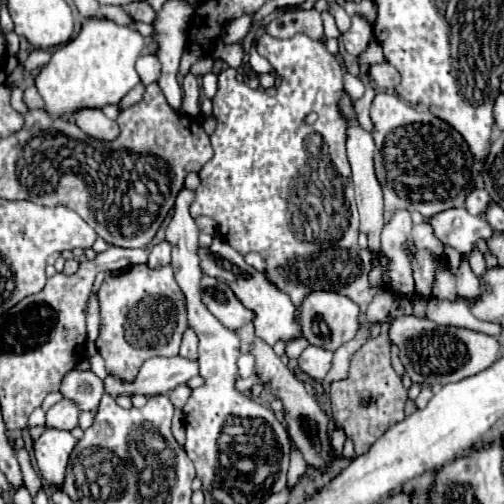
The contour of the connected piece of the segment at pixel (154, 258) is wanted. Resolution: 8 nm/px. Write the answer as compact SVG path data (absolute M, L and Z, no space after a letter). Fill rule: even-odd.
M163 241L163 243L155 245L155 247L151 247L147 265L149 267L163 267L163 265L167 265L171 261L171 251L173 251L173 247L171 247L169 241Z

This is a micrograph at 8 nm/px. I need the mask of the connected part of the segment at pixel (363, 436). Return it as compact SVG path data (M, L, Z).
M385 333L375 339L369 339L351 359L349 377L335 381L331 385L333 393L333 419L335 425L345 431L347 437L355 443L355 455L363 455L369 447L395 423L405 419L403 407L407 401L407 391L401 385L401 379L395 375L389 361L389 343Z

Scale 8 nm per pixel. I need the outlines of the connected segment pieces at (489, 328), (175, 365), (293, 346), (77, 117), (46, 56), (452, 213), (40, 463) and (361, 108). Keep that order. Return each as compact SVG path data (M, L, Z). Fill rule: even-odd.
M431 299L427 309L425 309L425 317L435 321L437 325L455 325L455 327L467 327L473 331L481 331L487 335L499 335L503 329L499 325L487 323L477 319L465 305L463 299L457 299L455 303L451 301L441 301L441 299Z
M181 355L175 357L155 357L143 363L139 369L139 379L135 383L121 383L115 375L105 379L105 391L113 397L117 395L135 395L141 393L145 397L161 395L177 385L185 383L187 379L199 373L199 363L195 359L187 359Z
M301 337L297 341L290 342L285 349L286 355L291 359L291 358L298 358L303 350L307 348L309 345L309 342Z
M89 107L77 109L71 113L71 119L83 133L95 139L115 139L115 135L119 133L119 129L115 127L115 121L107 119L101 113L101 109L89 109Z
M35 49L35 51L27 57L27 61L25 61L25 69L33 71L33 69L39 69L39 67L45 67L45 65L49 63L49 59L51 59L51 53L49 53L49 51Z
M465 207L461 209L445 209L429 219L435 237L455 249L457 253L469 257L479 239L493 237L495 229L487 223L485 217L471 215Z
M47 427L43 435L35 441L35 461L37 467L51 487L61 487L65 477L65 467L77 439L71 431Z
M369 87L369 89L365 89L365 95L359 99L359 101L355 101L355 111L357 111L357 119L359 119L359 123L367 129L367 131L371 131L371 119L369 119L369 107L371 107L371 101L373 101L373 97L375 97L375 91Z

